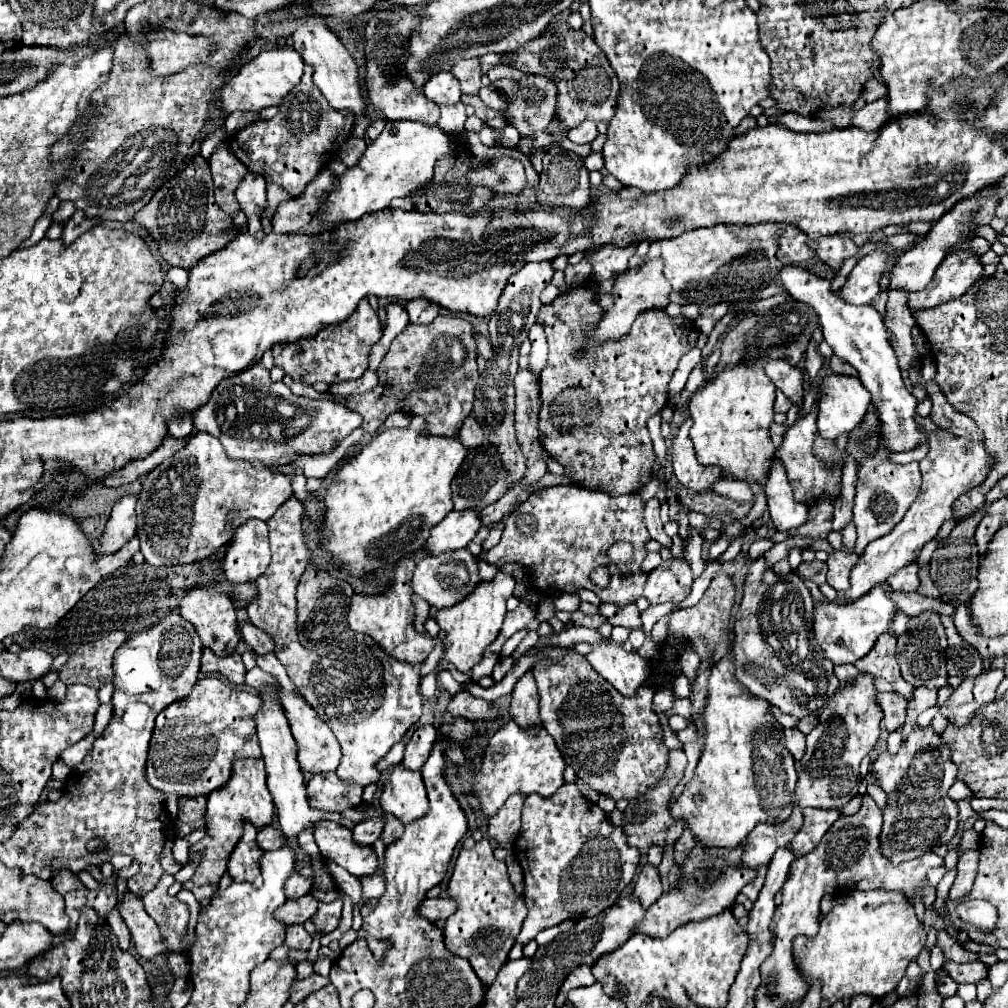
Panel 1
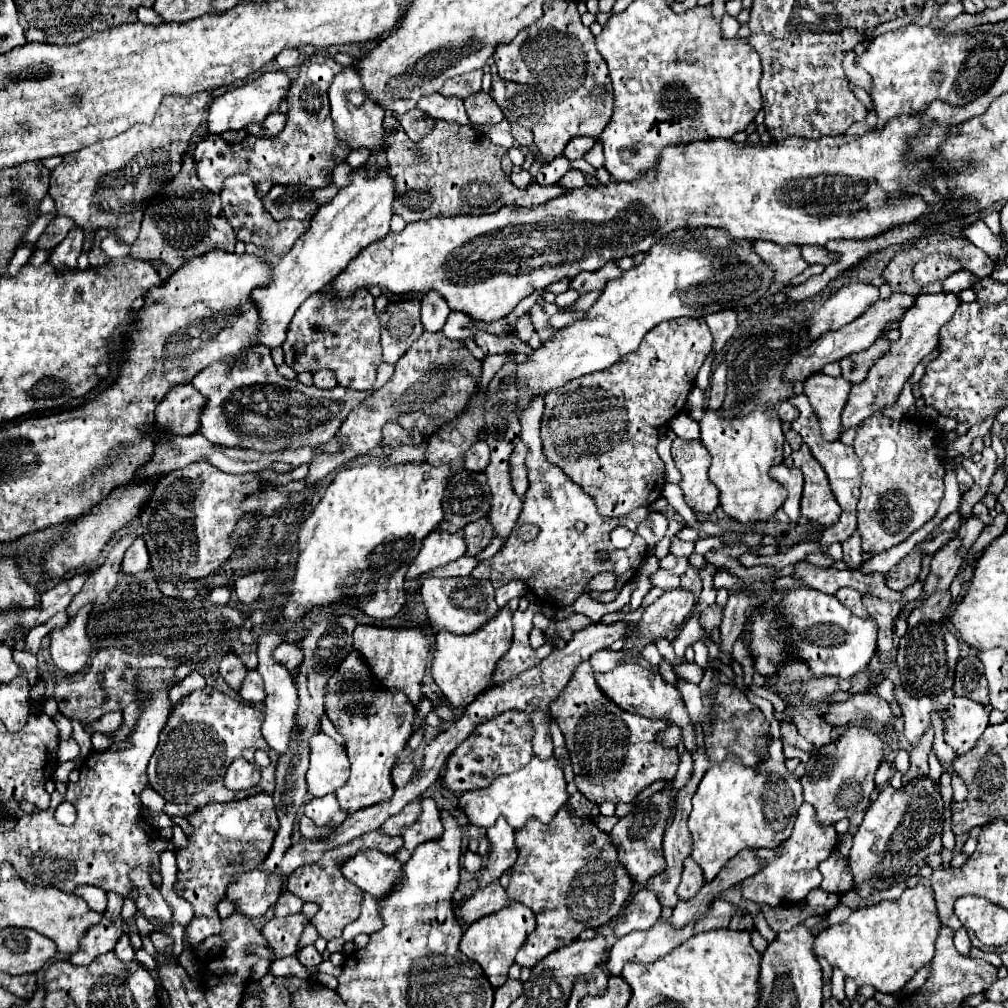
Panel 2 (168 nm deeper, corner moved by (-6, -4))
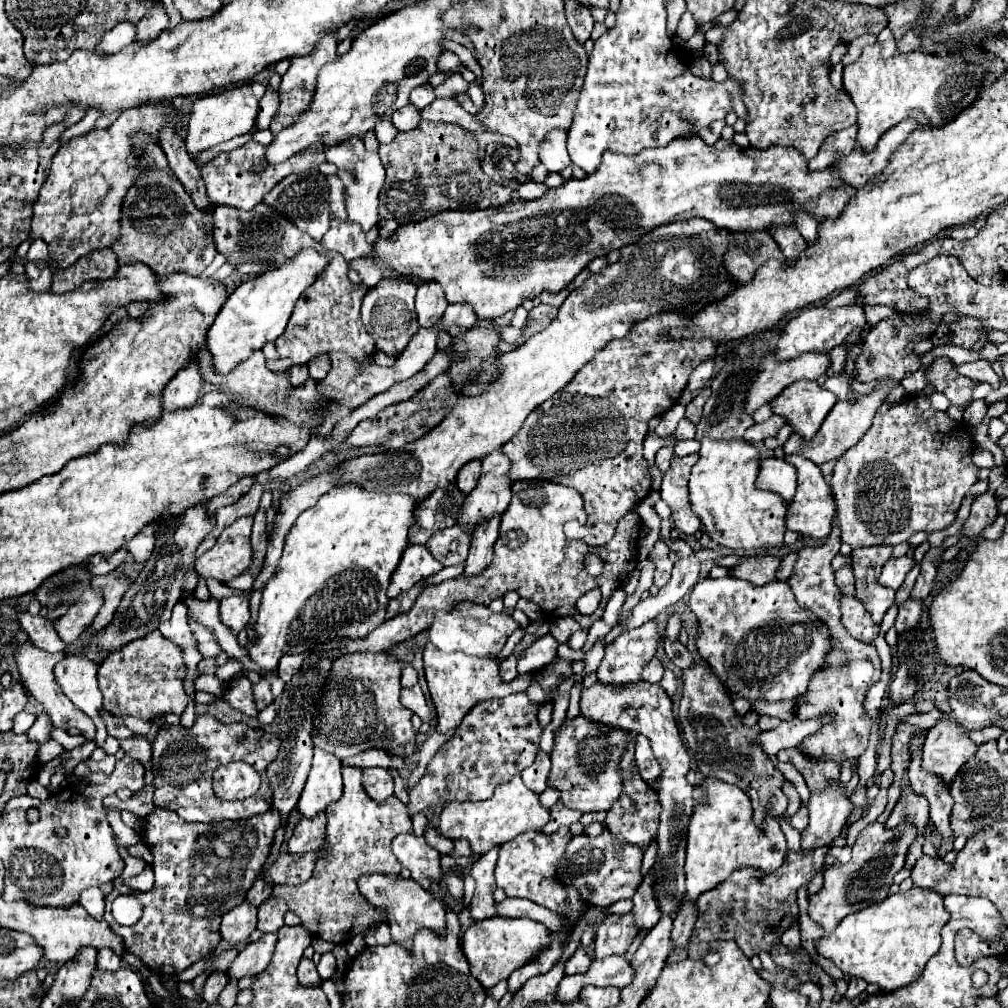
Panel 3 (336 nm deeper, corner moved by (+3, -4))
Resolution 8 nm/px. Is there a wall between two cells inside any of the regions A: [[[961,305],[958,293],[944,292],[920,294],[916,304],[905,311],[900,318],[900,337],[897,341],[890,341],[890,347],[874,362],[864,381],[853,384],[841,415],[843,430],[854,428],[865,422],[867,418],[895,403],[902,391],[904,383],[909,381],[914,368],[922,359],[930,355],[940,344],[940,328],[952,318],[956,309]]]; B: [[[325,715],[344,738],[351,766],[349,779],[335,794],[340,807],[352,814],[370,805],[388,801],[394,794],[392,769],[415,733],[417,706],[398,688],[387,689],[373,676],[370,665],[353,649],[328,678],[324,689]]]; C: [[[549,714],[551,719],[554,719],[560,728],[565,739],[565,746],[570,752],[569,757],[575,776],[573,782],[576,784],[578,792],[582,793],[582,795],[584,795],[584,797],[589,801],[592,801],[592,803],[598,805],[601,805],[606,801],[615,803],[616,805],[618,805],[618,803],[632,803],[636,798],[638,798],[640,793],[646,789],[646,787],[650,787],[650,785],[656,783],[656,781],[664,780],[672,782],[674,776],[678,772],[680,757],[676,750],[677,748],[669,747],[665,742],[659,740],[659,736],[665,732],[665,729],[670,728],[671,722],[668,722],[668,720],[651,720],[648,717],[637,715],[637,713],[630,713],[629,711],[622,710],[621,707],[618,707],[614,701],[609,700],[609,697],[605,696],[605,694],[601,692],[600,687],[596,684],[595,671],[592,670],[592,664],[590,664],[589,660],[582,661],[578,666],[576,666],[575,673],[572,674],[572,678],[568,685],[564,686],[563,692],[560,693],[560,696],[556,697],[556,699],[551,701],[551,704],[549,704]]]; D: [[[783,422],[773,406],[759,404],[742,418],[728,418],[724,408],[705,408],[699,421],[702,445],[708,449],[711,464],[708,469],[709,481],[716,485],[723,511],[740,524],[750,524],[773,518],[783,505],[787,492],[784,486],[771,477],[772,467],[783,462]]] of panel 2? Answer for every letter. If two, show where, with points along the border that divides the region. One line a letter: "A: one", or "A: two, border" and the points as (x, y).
A: one
B: one
C: one
D: one

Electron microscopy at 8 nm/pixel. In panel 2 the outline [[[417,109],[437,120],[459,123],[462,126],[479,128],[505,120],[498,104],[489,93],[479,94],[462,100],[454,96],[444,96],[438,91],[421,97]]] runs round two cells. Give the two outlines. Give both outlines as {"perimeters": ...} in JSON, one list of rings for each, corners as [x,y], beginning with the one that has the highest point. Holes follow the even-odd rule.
{"perimeters":[[[[438,91],[421,97],[420,101],[418,101],[417,109],[425,111],[426,115],[430,115],[430,117],[434,117],[437,120],[445,120],[459,123],[462,126],[479,128],[477,123],[468,118],[464,107],[464,100],[454,96],[444,96]]],[[[479,91],[479,94],[464,100],[464,107],[468,118],[479,127],[488,126],[505,120],[498,104],[493,101],[489,93]]]]}

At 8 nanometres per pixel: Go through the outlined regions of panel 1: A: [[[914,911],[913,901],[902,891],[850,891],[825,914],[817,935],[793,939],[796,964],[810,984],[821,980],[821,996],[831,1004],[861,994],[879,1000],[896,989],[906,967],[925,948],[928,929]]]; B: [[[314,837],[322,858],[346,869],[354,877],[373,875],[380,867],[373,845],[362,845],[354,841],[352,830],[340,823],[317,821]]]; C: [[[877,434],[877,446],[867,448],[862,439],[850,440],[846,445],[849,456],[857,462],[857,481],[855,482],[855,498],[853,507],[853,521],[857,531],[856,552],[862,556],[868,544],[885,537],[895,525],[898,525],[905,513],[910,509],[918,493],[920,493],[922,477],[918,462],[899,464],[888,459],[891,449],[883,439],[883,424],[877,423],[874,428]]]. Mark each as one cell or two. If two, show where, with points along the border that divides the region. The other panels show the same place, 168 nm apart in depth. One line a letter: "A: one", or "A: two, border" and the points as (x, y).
A: one
B: one
C: one

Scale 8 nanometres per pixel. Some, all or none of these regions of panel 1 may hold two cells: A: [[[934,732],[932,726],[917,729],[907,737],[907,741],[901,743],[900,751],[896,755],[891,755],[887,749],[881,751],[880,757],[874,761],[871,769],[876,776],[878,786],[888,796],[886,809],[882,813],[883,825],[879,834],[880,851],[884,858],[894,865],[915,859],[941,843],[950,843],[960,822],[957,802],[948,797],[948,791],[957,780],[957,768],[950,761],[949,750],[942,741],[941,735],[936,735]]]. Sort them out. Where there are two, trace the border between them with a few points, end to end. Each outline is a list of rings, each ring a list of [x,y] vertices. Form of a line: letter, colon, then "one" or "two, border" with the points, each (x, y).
A: one

